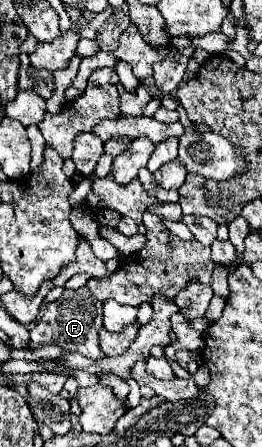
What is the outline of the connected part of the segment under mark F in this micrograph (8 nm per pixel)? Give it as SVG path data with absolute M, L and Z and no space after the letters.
M88 288L66 290L62 294L62 304L48 304L46 318L38 320L30 330L30 346L28 350L36 350L46 344L56 344L64 352L80 352L88 358L102 358L104 354L98 348L98 330L102 328L102 302L96 300Z

